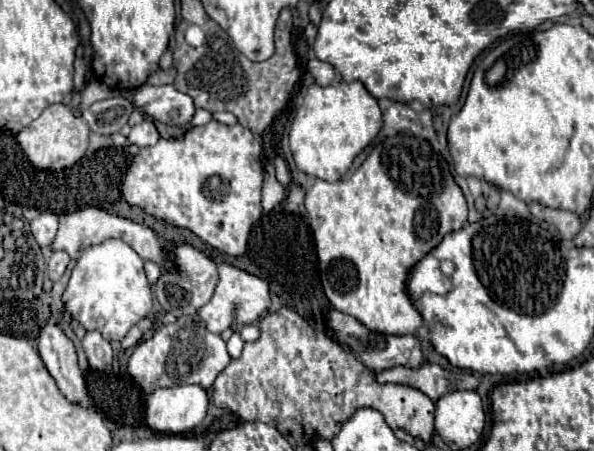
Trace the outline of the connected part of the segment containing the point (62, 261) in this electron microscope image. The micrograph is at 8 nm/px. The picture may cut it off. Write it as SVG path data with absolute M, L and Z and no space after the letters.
M57 251L57 253L51 255L51 259L49 259L49 279L51 279L53 283L59 281L59 277L63 275L67 263L69 263L69 255L67 255L67 253Z

